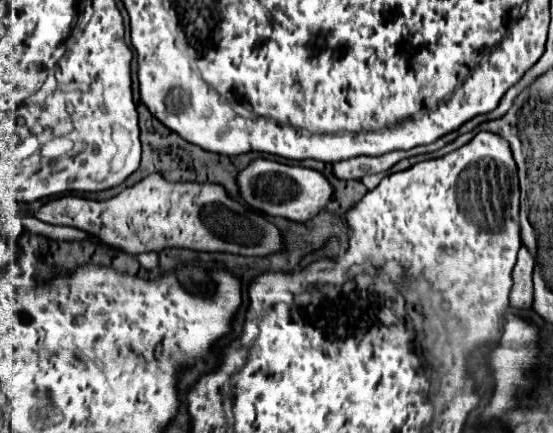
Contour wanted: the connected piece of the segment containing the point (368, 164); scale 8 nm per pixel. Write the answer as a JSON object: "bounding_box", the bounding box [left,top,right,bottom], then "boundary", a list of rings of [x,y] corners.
{"bounding_box":[333,134,453,180],"boundary":[[[447,134],[447,136],[439,138],[435,144],[419,146],[419,148],[413,148],[413,150],[407,150],[407,152],[397,150],[397,152],[387,152],[387,154],[383,154],[383,156],[355,156],[355,158],[351,158],[351,160],[341,160],[339,164],[333,164],[333,170],[335,170],[337,178],[341,178],[341,180],[361,180],[361,178],[367,176],[367,174],[387,172],[393,164],[397,164],[397,162],[403,160],[403,158],[439,150],[441,146],[445,146],[445,144],[451,142],[451,140],[453,140],[453,138],[449,138],[449,134]]]}

